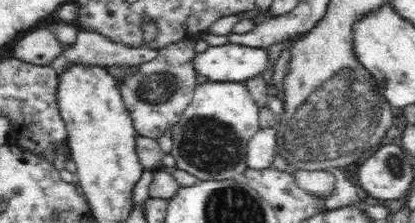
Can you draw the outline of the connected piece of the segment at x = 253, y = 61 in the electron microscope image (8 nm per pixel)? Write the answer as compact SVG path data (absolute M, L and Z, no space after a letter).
M226 44L209 47L195 58L195 70L213 82L240 82L263 76L270 66L267 48Z

